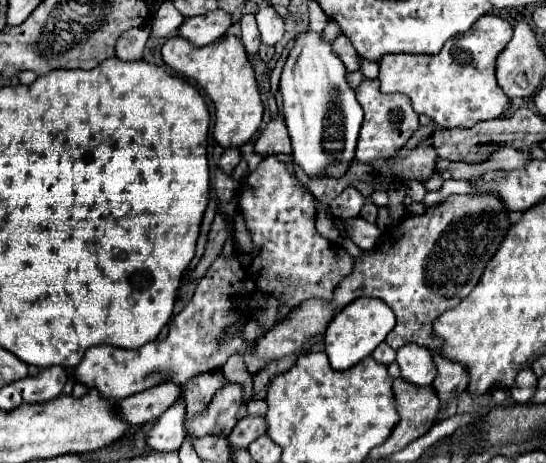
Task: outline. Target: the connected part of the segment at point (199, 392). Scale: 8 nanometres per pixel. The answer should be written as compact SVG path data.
M220 371L202 373L192 377L184 385L184 397L186 397L186 415L194 415L204 411L204 407L210 403L214 391L226 385L226 379Z

